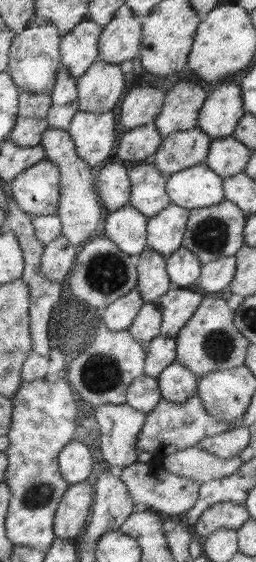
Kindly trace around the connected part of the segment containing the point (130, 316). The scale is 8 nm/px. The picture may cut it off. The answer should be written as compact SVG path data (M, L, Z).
M140 290L126 294L102 311L105 325L113 331L129 331L145 303Z

